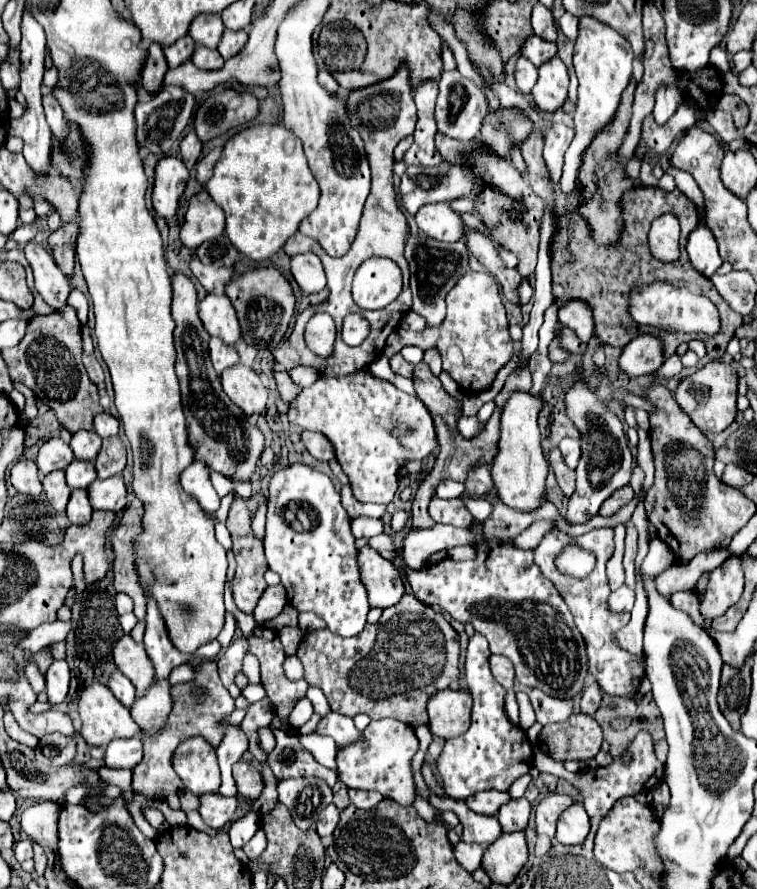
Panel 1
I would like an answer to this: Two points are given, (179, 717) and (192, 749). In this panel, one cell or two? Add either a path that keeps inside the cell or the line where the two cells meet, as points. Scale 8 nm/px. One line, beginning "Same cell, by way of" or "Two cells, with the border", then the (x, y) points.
Two cells, with the border (184, 789), (182, 780), (178, 777), (177, 771), (173, 766), (173, 754), (177, 750), (178, 745), (186, 742), (186, 739), (199, 736), (215, 748)

